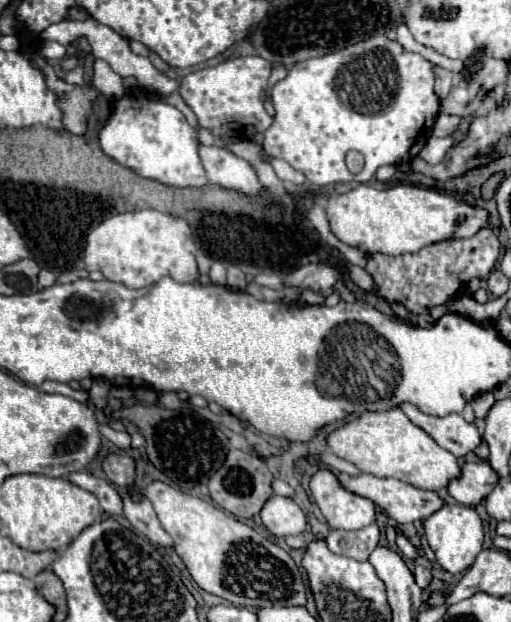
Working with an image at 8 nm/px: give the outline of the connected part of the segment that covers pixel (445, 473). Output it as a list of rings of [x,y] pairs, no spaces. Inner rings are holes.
[[[400,408],[364,412],[354,422],[334,430],[328,436],[328,448],[336,456],[352,462],[360,472],[374,474],[378,478],[398,478],[422,490],[440,490],[460,478],[456,456],[440,448],[420,426],[412,424]]]

